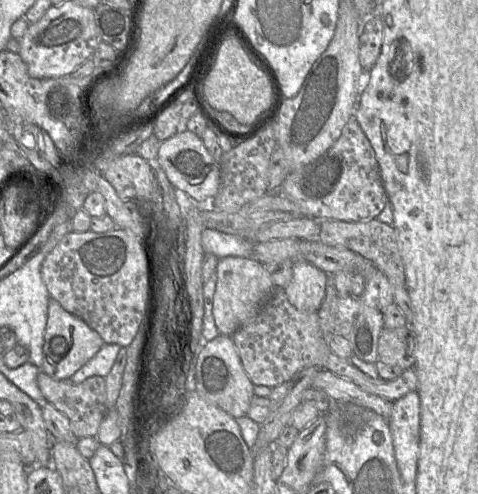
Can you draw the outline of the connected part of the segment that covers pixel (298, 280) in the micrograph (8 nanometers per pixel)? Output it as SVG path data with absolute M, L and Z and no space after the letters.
M296 260L292 279L284 289L287 299L300 311L317 312L326 296L327 275L304 260Z

